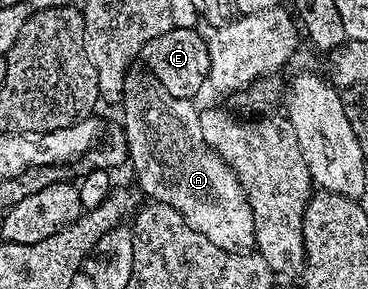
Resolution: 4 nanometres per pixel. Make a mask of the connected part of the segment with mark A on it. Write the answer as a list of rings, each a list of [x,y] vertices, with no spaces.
[[[130,70],[125,77],[120,102],[120,109],[126,112],[122,121],[126,124],[124,132],[129,168],[134,168],[138,183],[150,201],[159,201],[180,211],[180,215],[184,215],[190,227],[200,231],[200,235],[212,239],[212,243],[216,243],[221,249],[245,253],[255,248],[252,207],[233,167],[204,139],[194,104],[195,102],[189,98],[169,94],[164,85],[151,77],[146,70]]]

